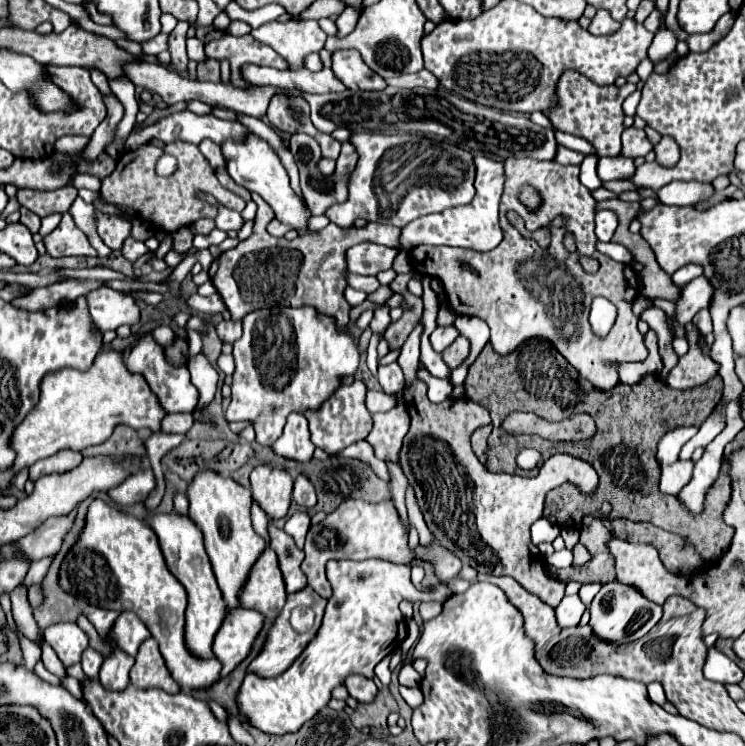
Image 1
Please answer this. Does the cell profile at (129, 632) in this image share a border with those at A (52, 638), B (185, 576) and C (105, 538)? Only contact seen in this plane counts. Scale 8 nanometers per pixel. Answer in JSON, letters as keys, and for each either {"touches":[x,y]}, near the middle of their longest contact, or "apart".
{"A":{"touches":[84,633]},"B":"apart","C":{"touches":[139,618]}}

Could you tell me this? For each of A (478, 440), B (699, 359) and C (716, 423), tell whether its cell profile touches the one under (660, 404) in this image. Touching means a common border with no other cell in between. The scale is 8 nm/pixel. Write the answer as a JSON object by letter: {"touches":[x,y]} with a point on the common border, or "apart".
{"A":{"touches":[486,443]},"B":{"touches":[690,388]},"C":{"touches":[705,419]}}

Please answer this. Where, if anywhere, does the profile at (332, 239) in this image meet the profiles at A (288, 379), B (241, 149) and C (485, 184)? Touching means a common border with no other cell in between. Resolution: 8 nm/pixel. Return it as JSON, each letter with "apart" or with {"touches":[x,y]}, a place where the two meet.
{"A":{"touches":[300,306]},"B":{"touches":[266,203]},"C":{"touches":[399,238]}}

